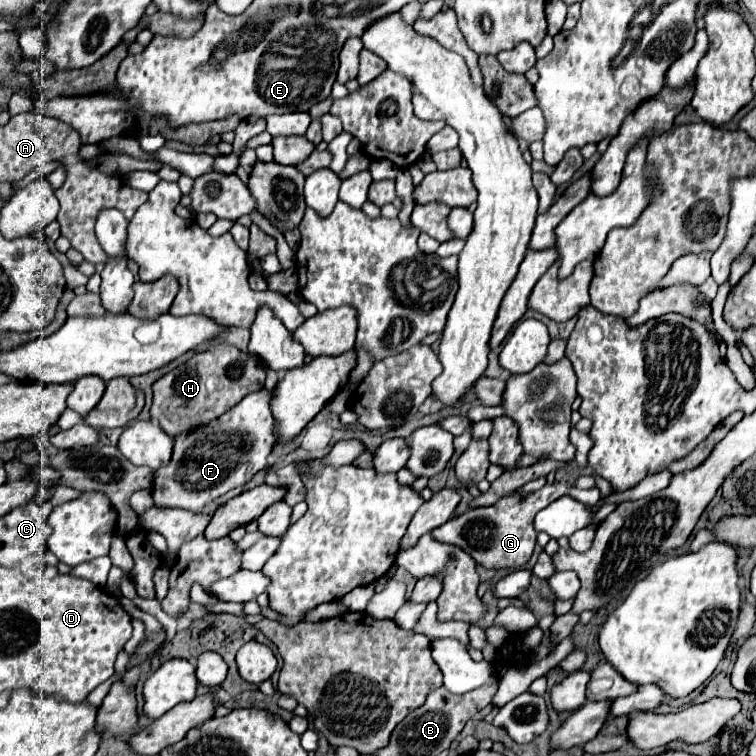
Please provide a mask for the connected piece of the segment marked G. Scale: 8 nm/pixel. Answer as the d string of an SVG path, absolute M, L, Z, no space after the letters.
M555 481L553 485L545 485L543 489L533 491L533 493L521 493L521 491L509 493L503 499L499 499L495 505L469 509L463 515L449 519L439 529L433 529L431 535L441 543L461 547L475 559L477 565L483 565L485 569L495 569L495 571L521 569L523 565L527 565L527 561L533 555L533 549L537 543L533 519L543 507L547 507L549 503L553 503L555 499L559 499L563 495L571 495L573 499L577 499L581 503L595 505L595 503L587 501L587 493L567 493L569 487L571 485L567 485L565 481Z

